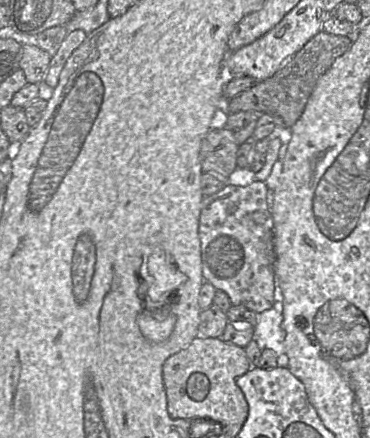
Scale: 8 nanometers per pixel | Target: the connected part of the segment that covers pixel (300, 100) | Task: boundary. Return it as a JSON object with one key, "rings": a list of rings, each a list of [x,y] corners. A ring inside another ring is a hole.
{"rings":[[[323,31],[311,38],[303,48],[288,59],[270,78],[256,83],[220,104],[228,114],[239,111],[253,111],[279,117],[286,127],[291,128],[302,115],[318,79],[331,67],[333,62],[347,52],[352,45],[347,36],[328,34]]]}

